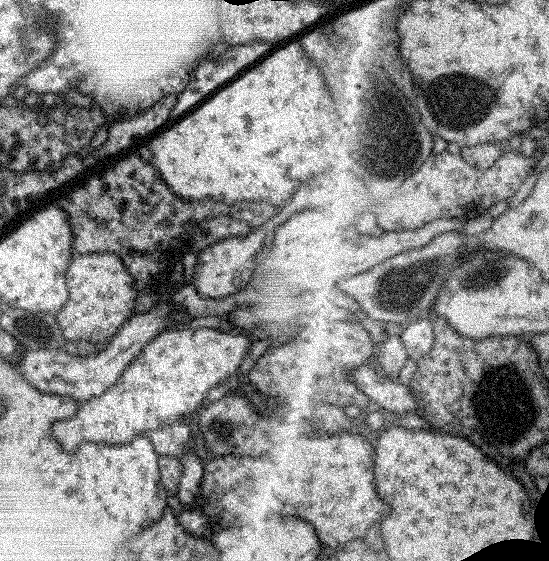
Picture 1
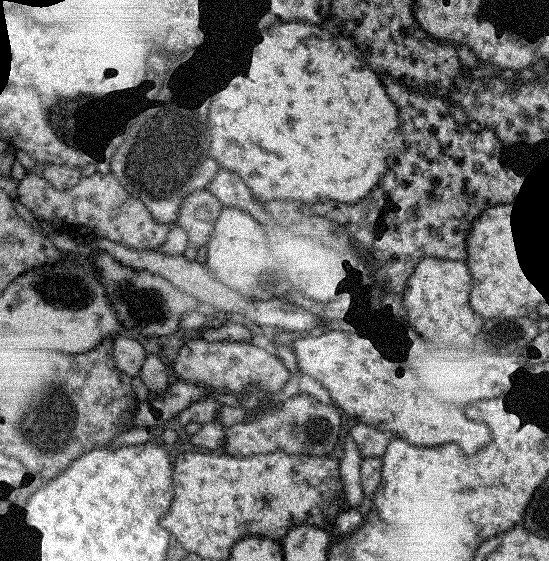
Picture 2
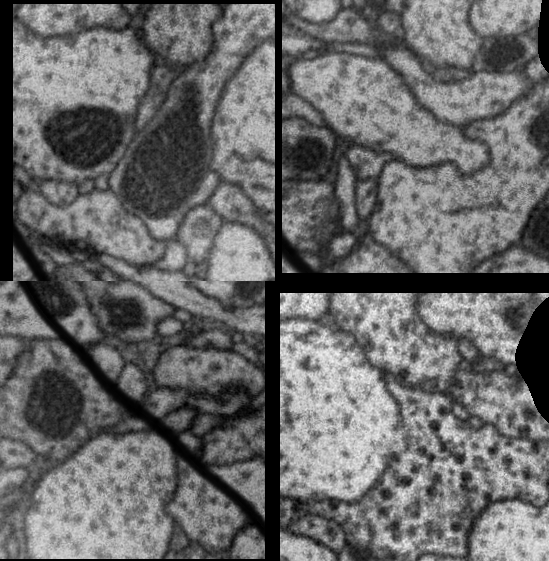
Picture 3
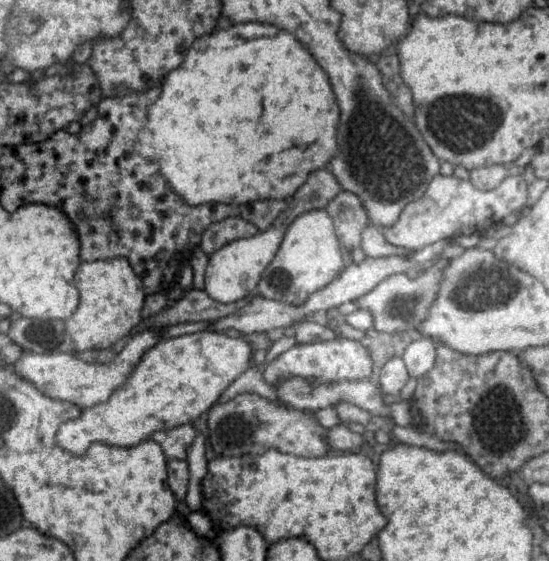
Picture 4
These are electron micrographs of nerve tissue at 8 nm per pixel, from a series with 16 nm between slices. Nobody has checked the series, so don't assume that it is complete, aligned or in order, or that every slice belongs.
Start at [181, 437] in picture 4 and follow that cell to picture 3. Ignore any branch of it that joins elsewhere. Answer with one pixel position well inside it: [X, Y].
[367, 164]

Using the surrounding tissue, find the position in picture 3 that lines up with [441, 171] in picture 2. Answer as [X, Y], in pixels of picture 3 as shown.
[441, 467]

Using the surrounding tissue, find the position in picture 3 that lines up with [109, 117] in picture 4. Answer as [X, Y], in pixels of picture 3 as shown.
[440, 413]

